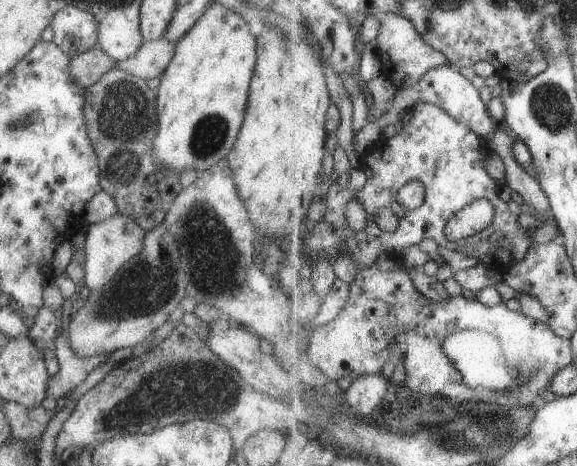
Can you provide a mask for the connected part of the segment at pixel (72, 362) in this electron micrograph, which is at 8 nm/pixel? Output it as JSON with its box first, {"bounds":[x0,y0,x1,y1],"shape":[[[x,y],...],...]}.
{"bounds":[45,337,109,401],"shape":[[[56,337],[53,341],[55,356],[57,358],[58,371],[48,376],[46,380],[45,395],[57,401],[70,394],[76,385],[82,383],[100,363],[105,363],[109,354],[96,354],[90,357],[77,358],[66,341]]]}

